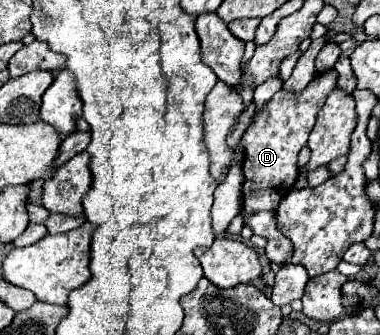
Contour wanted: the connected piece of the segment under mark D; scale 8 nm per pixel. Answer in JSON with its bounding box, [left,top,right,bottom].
[241,70,337,224]

